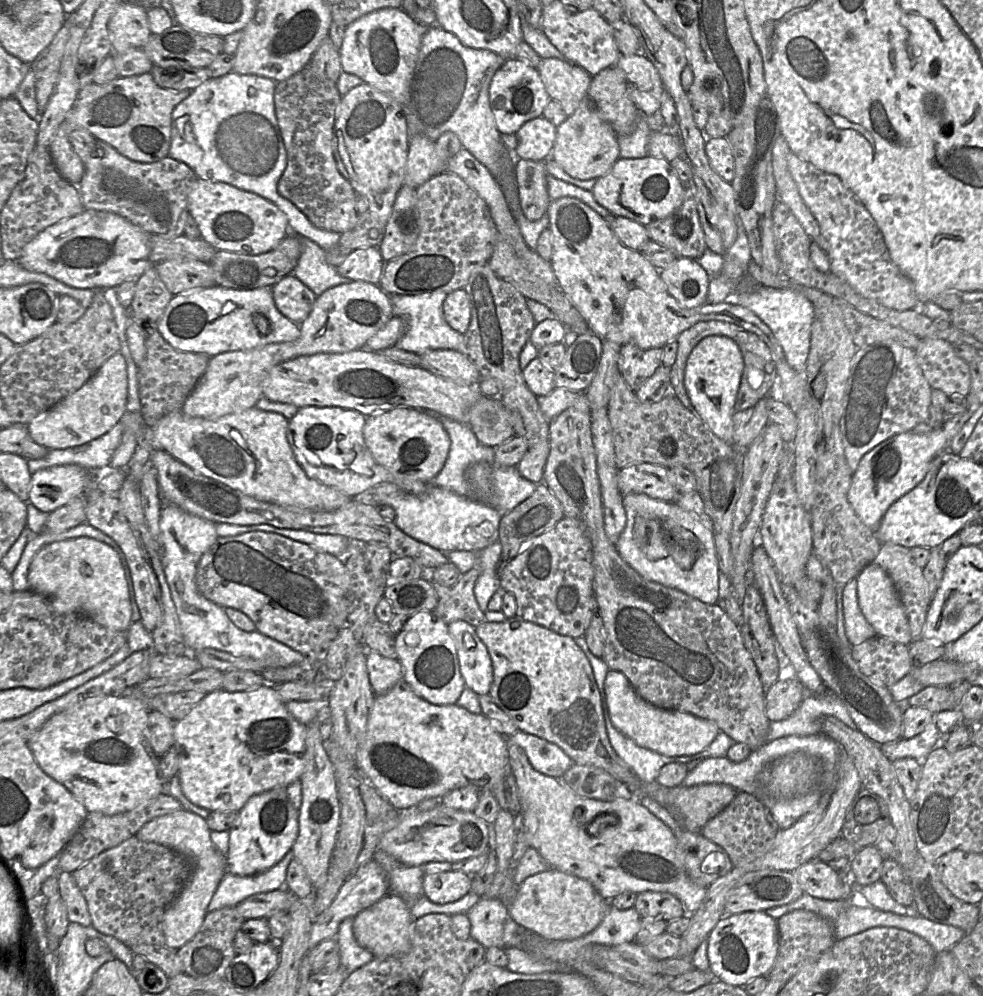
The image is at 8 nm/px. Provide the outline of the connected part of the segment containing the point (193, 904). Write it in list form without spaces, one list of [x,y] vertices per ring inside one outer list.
[[[182,808],[171,814],[151,819],[136,835],[142,841],[164,845],[191,859],[194,863],[190,878],[168,905],[163,917],[165,946],[173,950],[185,945],[199,931],[212,896],[227,872],[226,856],[212,842],[210,831],[204,818]]]

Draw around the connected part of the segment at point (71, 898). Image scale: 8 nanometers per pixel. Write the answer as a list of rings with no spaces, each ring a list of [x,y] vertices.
[[[58,871],[57,879],[60,897],[67,907],[69,921],[79,923],[83,926],[92,926],[87,902],[73,874],[70,872]]]

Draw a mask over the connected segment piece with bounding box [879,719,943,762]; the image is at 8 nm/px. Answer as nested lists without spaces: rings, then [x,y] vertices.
[[[934,719],[917,736],[895,742],[879,745],[883,754],[894,762],[902,758],[914,758],[920,762],[942,742],[942,736]]]

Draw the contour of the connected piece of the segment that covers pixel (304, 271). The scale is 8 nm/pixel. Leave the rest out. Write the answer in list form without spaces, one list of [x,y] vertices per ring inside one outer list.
[[[301,238],[302,250],[292,275],[307,286],[316,296],[326,290],[353,280],[341,276],[326,261],[325,251],[310,239]]]

